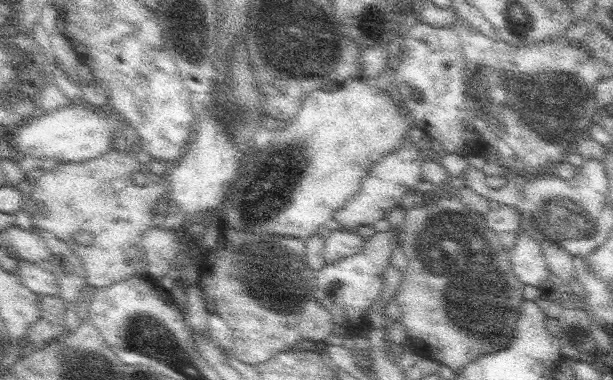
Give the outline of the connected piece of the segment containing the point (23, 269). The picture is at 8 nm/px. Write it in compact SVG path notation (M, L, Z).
M19 259L17 275L21 277L23 285L37 297L57 297L59 293L57 277L51 271L47 271L43 265L33 265Z

